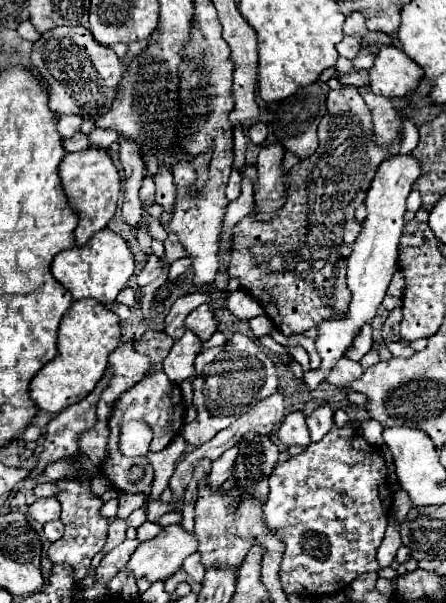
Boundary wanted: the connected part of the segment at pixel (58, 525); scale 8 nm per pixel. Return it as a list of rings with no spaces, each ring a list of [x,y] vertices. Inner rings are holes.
[[[59,519],[57,521],[51,521],[51,523],[45,523],[43,529],[45,529],[45,537],[49,541],[57,541],[63,535],[63,523]]]

